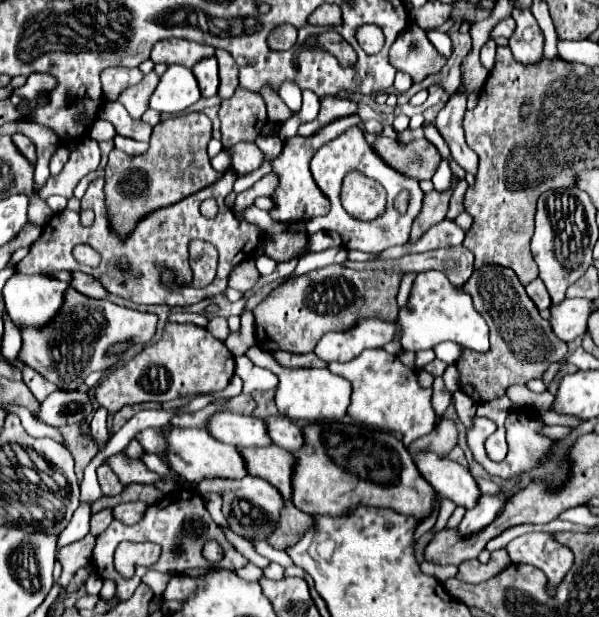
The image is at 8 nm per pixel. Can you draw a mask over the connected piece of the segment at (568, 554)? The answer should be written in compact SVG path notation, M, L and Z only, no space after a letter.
M528 533L508 543L506 547L512 563L530 563L548 577L548 593L554 593L566 571L574 563L572 551L556 543L552 533Z

